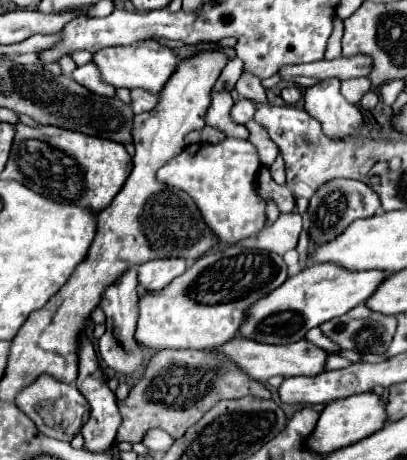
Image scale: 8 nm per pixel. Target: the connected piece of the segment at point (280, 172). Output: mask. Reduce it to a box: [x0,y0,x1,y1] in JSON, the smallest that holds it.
[270,154,284,184]

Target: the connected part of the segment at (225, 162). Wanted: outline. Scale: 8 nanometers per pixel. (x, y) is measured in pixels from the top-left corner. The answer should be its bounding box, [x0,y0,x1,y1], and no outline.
[156,138,266,246]

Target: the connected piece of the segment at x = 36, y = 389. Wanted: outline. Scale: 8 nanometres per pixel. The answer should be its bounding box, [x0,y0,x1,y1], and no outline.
[14,374,88,442]

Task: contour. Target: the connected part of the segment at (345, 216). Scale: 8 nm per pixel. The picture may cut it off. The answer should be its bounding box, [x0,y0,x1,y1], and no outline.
[308,178,380,244]

